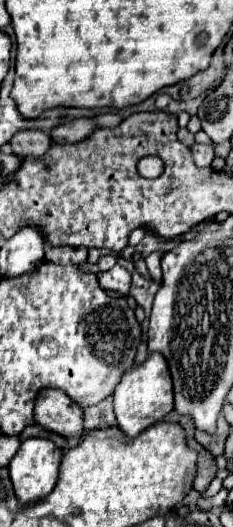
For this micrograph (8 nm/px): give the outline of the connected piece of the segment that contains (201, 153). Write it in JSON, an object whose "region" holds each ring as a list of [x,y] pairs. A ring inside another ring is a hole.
{"region":[[[195,143],[191,147],[191,151],[193,151],[193,159],[195,159],[197,167],[211,167],[211,161],[213,161],[213,147],[211,145]]]}

